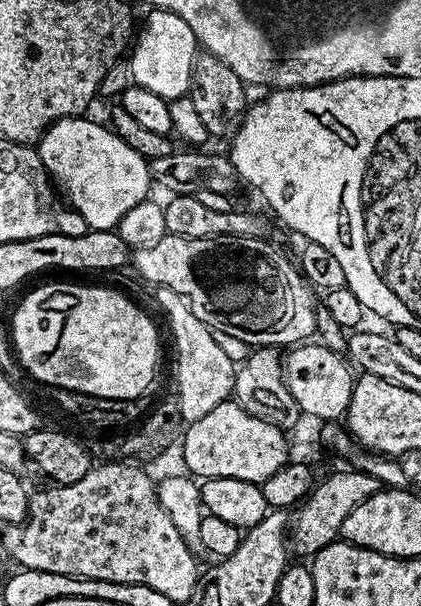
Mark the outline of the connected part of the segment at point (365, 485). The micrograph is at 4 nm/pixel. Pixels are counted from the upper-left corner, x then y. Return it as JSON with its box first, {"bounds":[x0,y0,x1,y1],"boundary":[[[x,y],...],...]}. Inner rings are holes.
{"bounds":[288,468,382,558],"boundary":[[[351,468],[348,472],[334,472],[326,481],[315,483],[309,496],[293,509],[288,520],[288,544],[296,557],[312,558],[324,546],[334,543],[342,534],[344,518],[352,514],[352,510],[367,501],[372,494],[381,491],[382,485],[378,478],[367,472]],[[294,515],[294,516],[293,516]]]}

